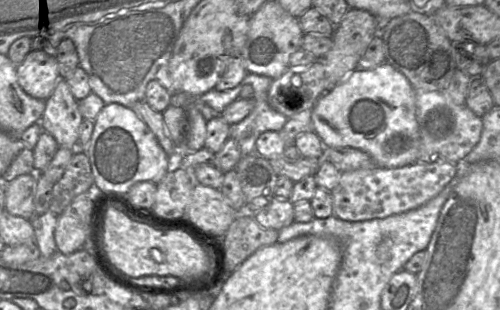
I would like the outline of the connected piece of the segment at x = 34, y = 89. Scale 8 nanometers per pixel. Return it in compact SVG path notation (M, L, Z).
M30 50L16 66L17 81L29 96L46 100L61 79L55 56L41 50Z

